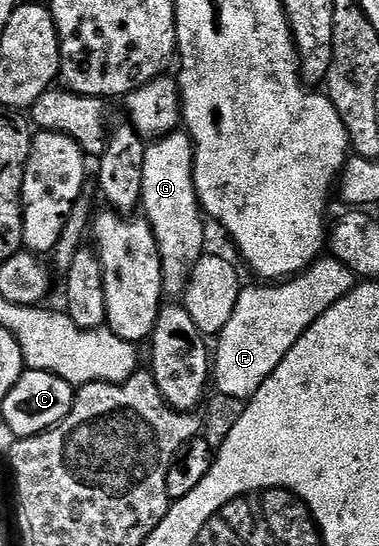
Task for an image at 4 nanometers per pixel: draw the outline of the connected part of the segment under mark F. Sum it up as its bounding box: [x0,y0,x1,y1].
[213,257,356,401]

